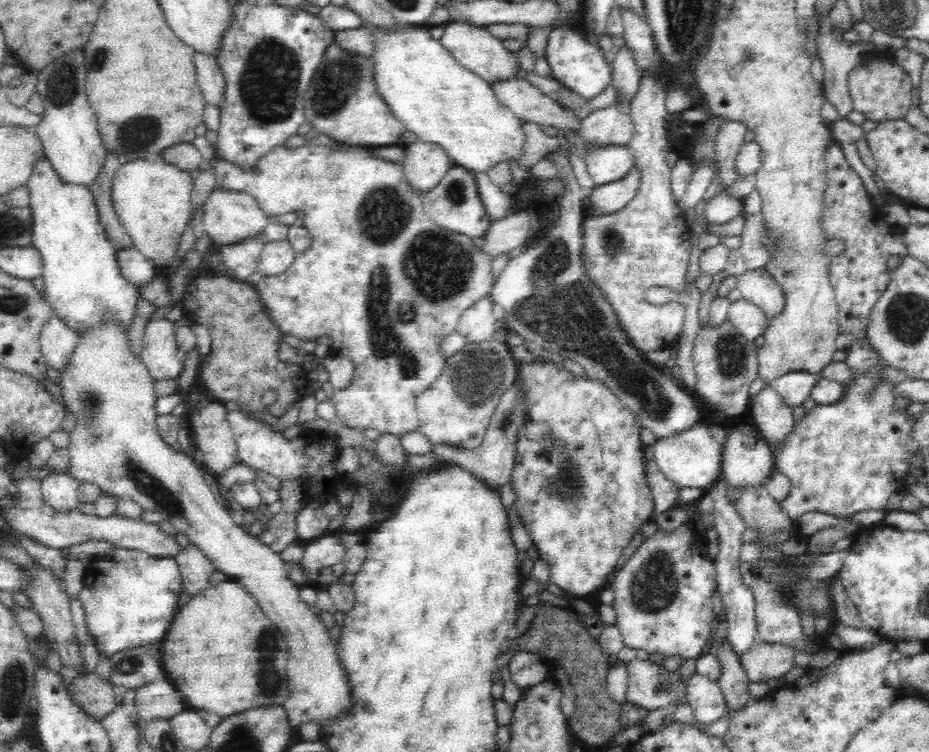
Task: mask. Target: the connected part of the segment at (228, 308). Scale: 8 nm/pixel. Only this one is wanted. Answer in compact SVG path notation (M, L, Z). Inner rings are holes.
M217 271L202 273L201 281L188 282L180 302L183 302L183 316L195 324L207 326L212 336L212 350L203 356L197 377L197 383L204 389L206 396L224 404L234 401L253 412L268 412L273 416L281 417L293 403L306 395L308 376L306 380L292 380L291 378L298 376L297 365L286 363L281 358L278 360L278 346L282 340L282 331L269 317L256 287L251 283L240 282L228 274ZM270 388L278 392L278 400L266 406L262 404L262 396Z

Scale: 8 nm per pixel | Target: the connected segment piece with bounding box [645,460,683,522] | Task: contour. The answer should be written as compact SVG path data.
M654 460L646 462L645 474L647 484L653 494L654 512L650 516L650 522L654 522L655 516L670 510L672 507L682 505L678 499L681 487L664 477L664 474L658 469Z

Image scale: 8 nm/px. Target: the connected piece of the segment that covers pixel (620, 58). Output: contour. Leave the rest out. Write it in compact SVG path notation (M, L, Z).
M628 47L619 50L610 66L612 70L611 84L616 90L617 100L621 100L618 107L627 110L631 100L638 92L642 70L636 65L636 61L634 61Z

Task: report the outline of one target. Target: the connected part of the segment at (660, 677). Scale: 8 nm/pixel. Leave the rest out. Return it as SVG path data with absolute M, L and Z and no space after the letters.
M634 659L627 663L628 686L625 696L625 702L630 702L639 707L644 713L654 709L674 705L687 704L686 700L686 681L682 682L676 670L666 672L663 666L657 665L647 660Z

